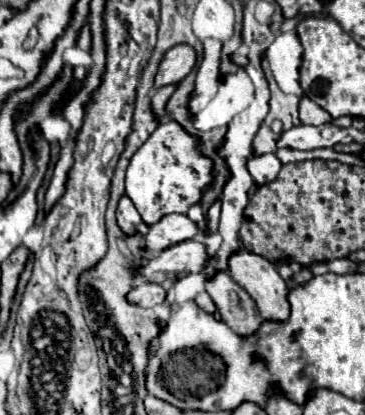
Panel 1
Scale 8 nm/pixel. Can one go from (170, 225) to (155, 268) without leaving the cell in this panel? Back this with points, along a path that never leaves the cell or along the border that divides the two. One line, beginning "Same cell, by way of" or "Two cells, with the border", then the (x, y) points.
Two cells, with the border (152, 257), (159, 256), (159, 254), (161, 254), (161, 252), (165, 251), (167, 248), (169, 248), (169, 246), (180, 244), (185, 240), (197, 238)

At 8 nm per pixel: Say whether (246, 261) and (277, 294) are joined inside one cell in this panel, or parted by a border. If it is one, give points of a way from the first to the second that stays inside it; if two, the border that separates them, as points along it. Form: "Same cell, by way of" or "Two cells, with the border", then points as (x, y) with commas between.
Same cell, by way of (275, 297)

